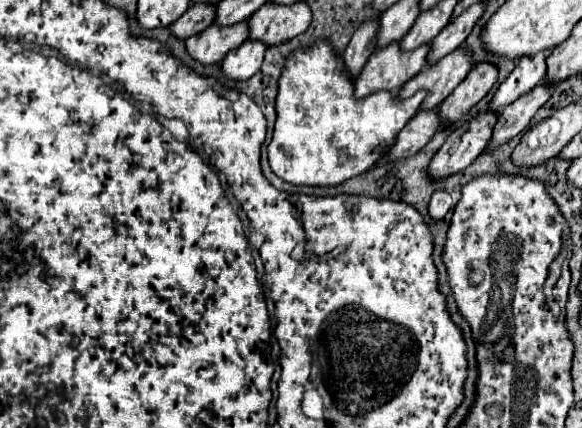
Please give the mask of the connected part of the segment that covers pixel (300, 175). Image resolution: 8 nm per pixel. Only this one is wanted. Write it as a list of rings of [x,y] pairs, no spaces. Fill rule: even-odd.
[[[321,38],[317,42],[313,42],[309,50],[295,48],[295,52],[287,56],[285,68],[279,76],[279,94],[275,100],[277,122],[275,122],[275,130],[273,130],[273,140],[267,146],[271,170],[281,180],[299,186],[335,186],[353,176],[365,174],[391,150],[391,146],[397,140],[399,130],[417,114],[417,110],[427,94],[425,90],[419,90],[411,98],[403,100],[389,90],[379,90],[379,92],[373,92],[359,100],[359,98],[355,98],[353,90],[355,90],[353,76],[345,68],[343,58],[335,54],[333,44],[327,38],[323,38],[323,42],[321,42]],[[339,148],[347,148],[347,152],[351,154],[351,160],[343,166],[337,164]]]

